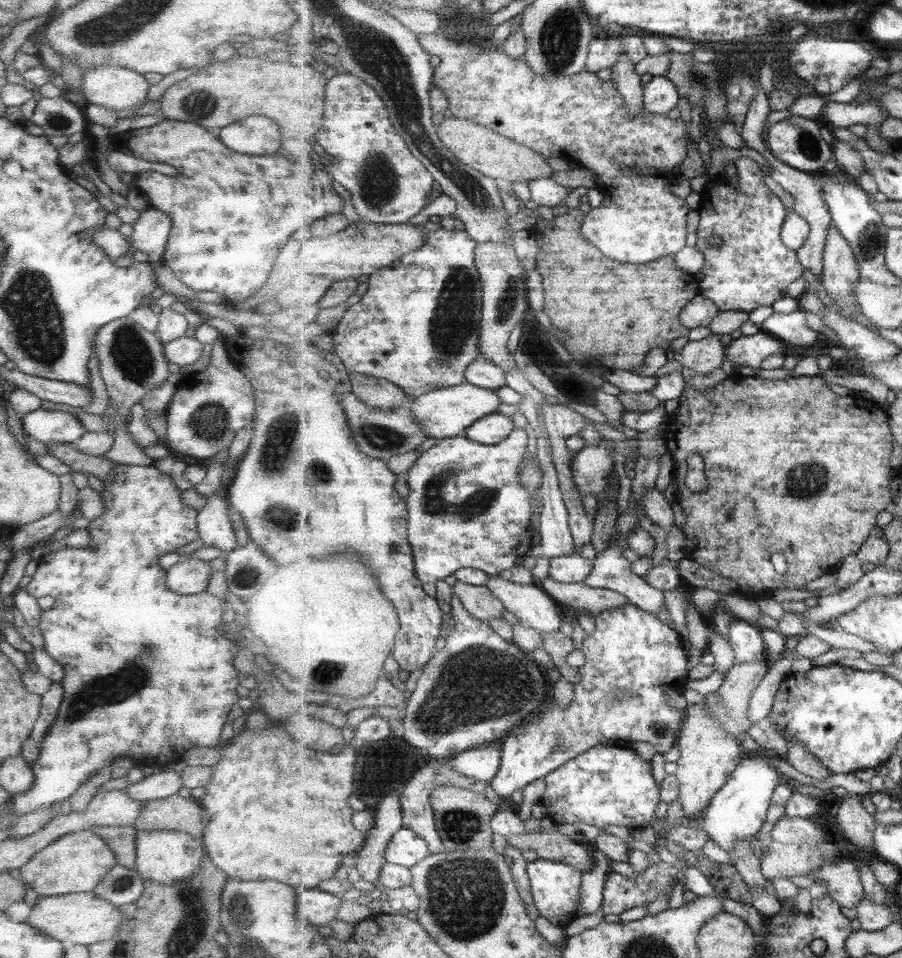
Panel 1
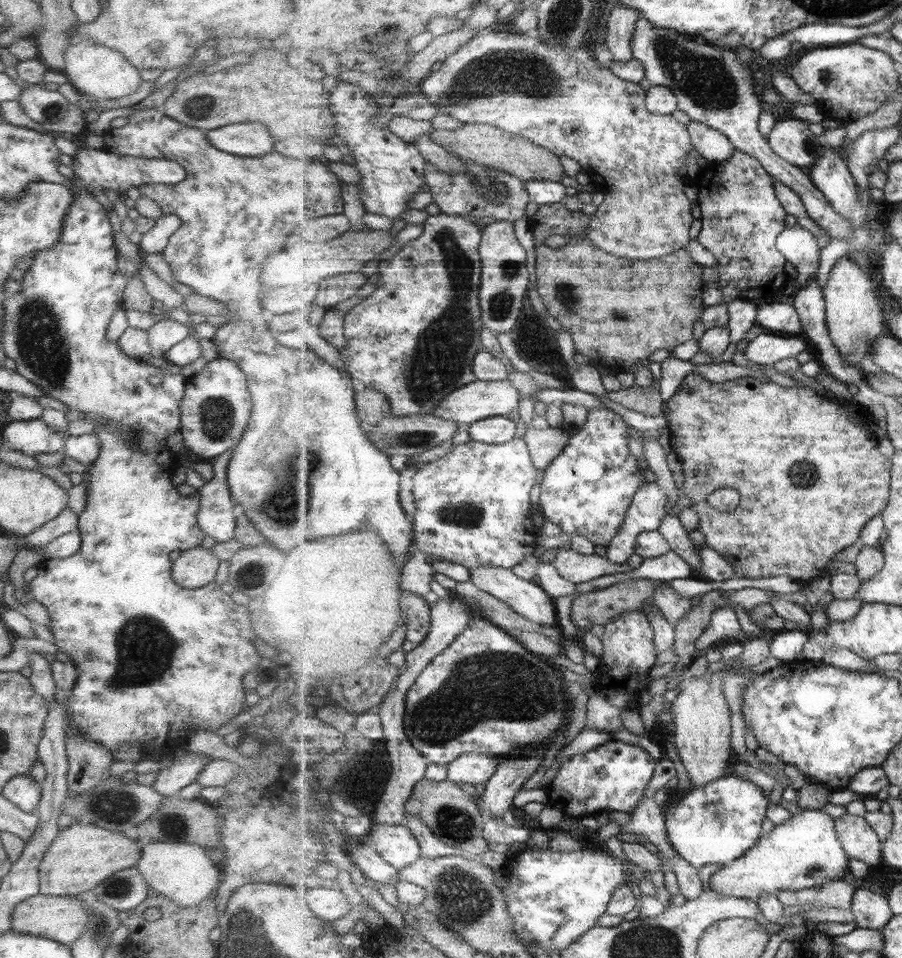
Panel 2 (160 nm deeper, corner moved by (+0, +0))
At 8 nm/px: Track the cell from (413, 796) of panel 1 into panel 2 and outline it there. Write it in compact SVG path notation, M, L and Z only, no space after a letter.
M409 816L407 817L405 825L407 825L418 838L422 846L422 858L435 859L459 854L458 849L446 845L438 835L432 831L432 828L428 824L425 824L424 820Z

